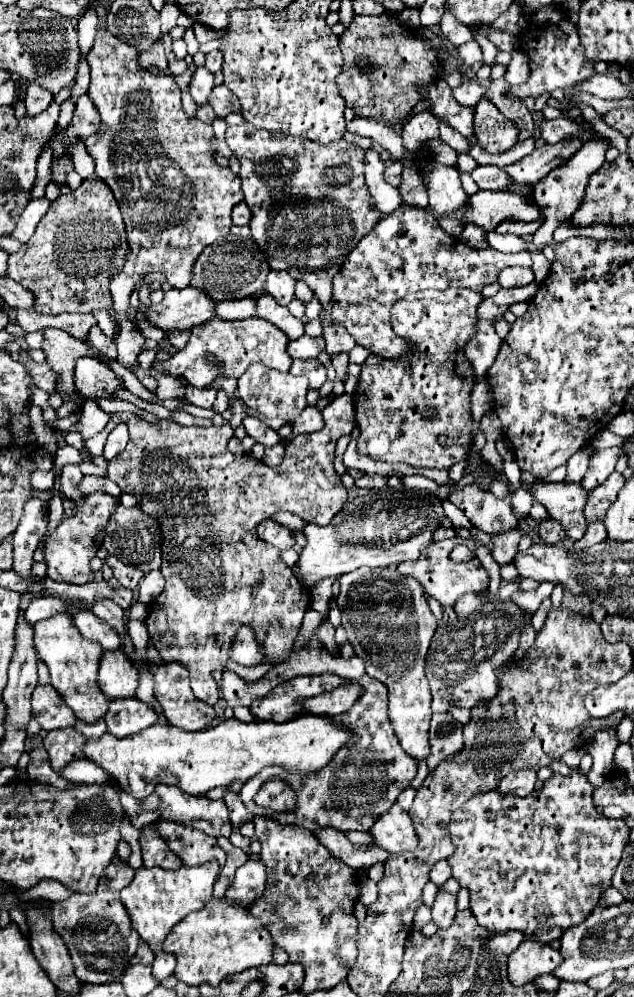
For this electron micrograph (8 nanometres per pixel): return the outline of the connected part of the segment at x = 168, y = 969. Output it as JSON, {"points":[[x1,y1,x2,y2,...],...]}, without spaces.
{"points":[[209,862,205,866,189,868,181,866,175,872,163,870,163,868,139,868,135,870,133,882,121,890,121,900,131,916,133,930,141,936,143,942,155,952,155,962,153,962,153,976,157,980,163,980,173,974,173,968,177,964,173,954,167,954,163,950,163,940,171,932,171,928,183,920,189,912,201,910,211,898,213,898,213,884,219,878,221,866,217,862]]}

